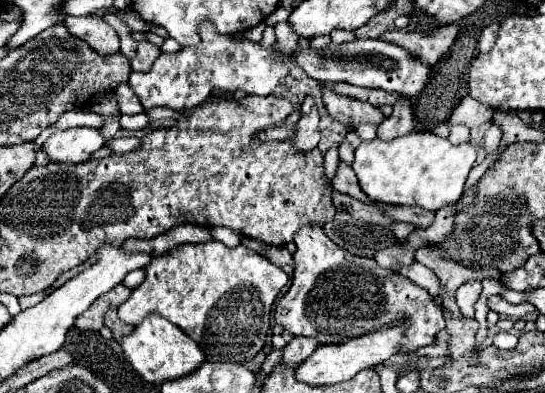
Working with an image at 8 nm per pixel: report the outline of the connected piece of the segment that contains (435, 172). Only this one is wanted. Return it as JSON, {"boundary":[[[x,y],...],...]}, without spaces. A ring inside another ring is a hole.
{"boundary":[[[408,133],[392,141],[364,141],[356,149],[352,163],[358,175],[362,191],[380,203],[390,205],[418,205],[422,209],[438,211],[444,205],[454,205],[462,193],[468,173],[476,161],[476,149],[472,143],[452,145],[448,139],[436,137],[434,133]]]}

